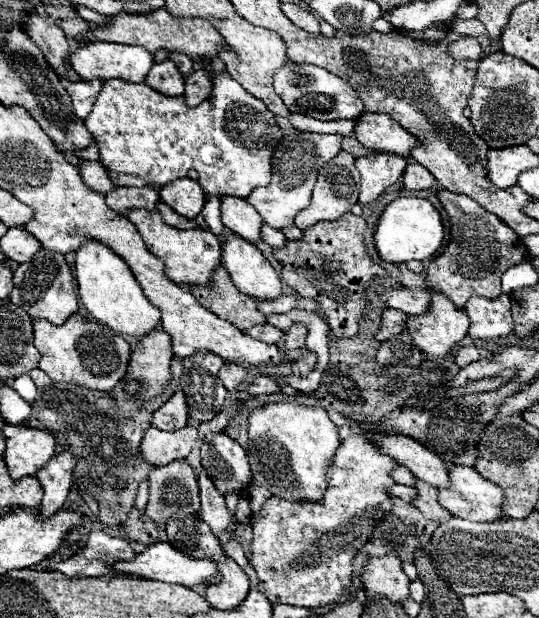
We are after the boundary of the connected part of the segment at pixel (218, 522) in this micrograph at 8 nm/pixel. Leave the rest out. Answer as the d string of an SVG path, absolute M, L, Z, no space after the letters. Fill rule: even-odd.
M204 470L198 474L198 488L200 488L200 516L212 528L214 534L220 534L232 524L232 514L226 508L224 496L218 492L216 484Z

